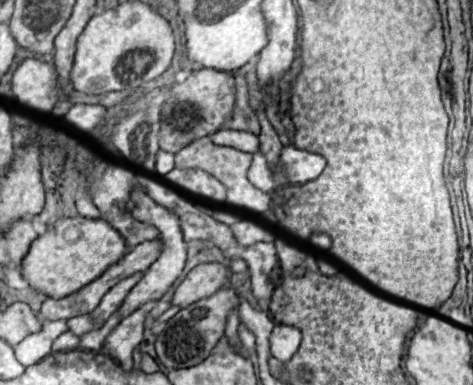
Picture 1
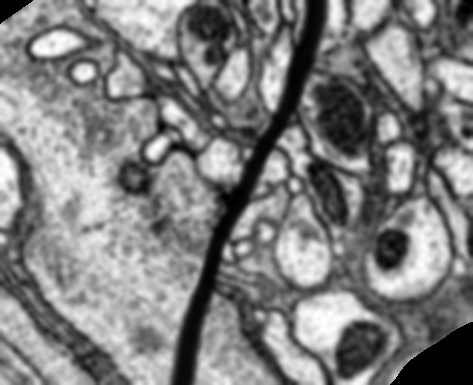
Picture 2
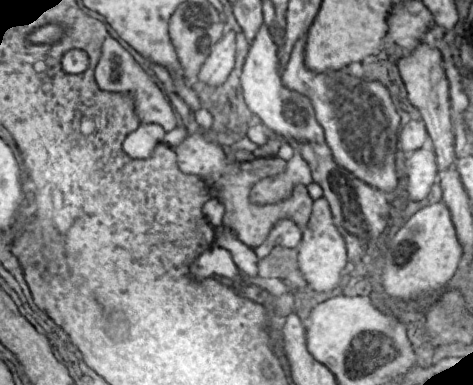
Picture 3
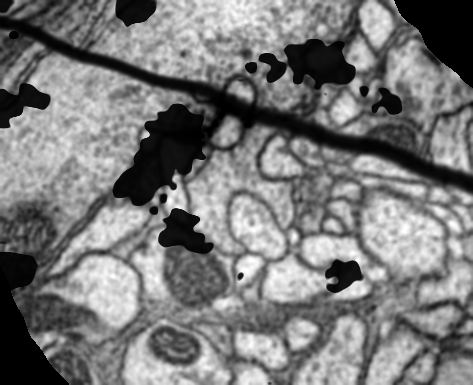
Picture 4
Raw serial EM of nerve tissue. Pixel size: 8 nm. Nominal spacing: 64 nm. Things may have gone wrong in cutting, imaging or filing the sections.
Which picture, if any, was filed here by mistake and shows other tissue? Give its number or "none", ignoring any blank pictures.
none

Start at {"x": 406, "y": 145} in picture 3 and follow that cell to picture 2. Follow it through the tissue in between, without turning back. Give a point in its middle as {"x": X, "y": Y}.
{"x": 388, "y": 129}

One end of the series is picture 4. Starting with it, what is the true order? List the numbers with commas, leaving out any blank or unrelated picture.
4, 1, 2, 3

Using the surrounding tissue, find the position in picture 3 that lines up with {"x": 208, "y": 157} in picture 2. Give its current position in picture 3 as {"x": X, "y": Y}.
{"x": 187, "y": 149}

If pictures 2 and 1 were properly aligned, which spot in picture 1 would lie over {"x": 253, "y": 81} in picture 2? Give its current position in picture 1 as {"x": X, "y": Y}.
{"x": 181, "y": 274}

